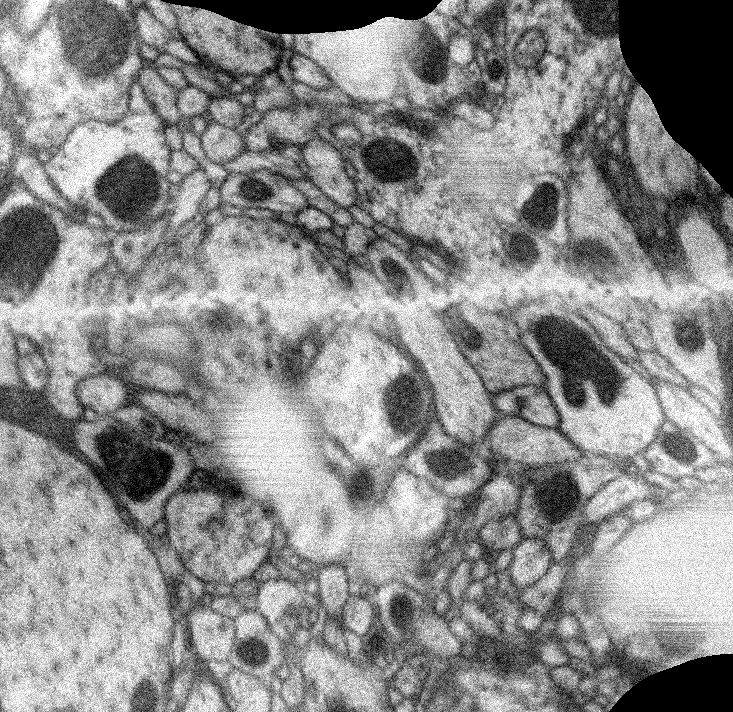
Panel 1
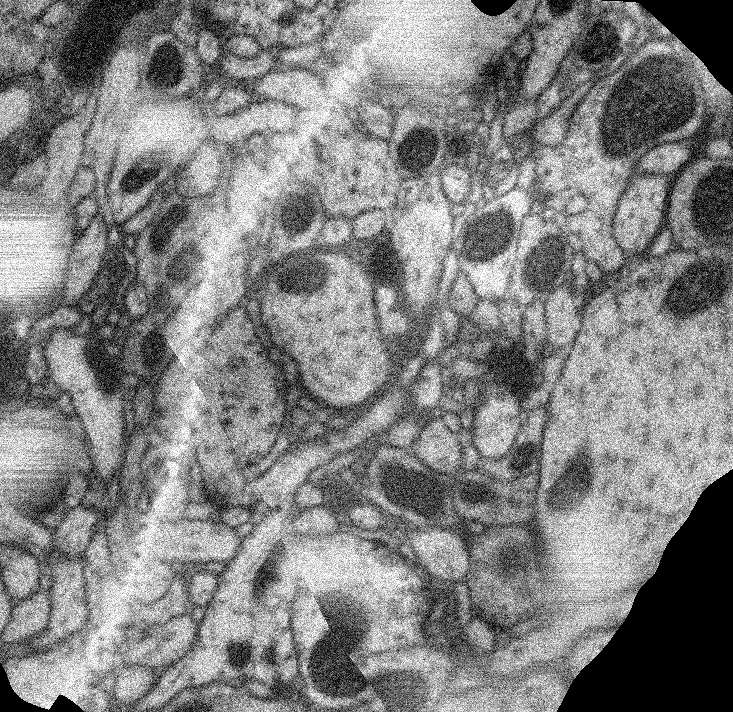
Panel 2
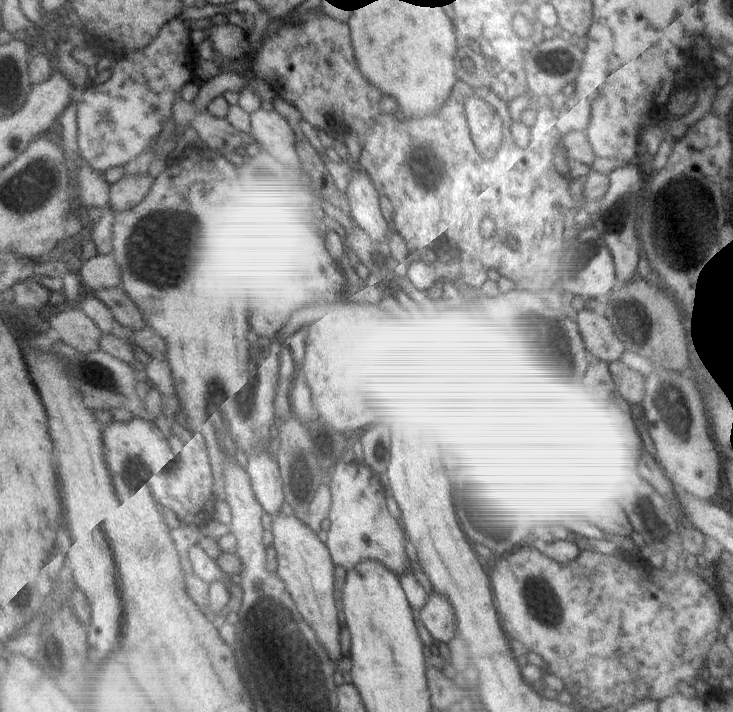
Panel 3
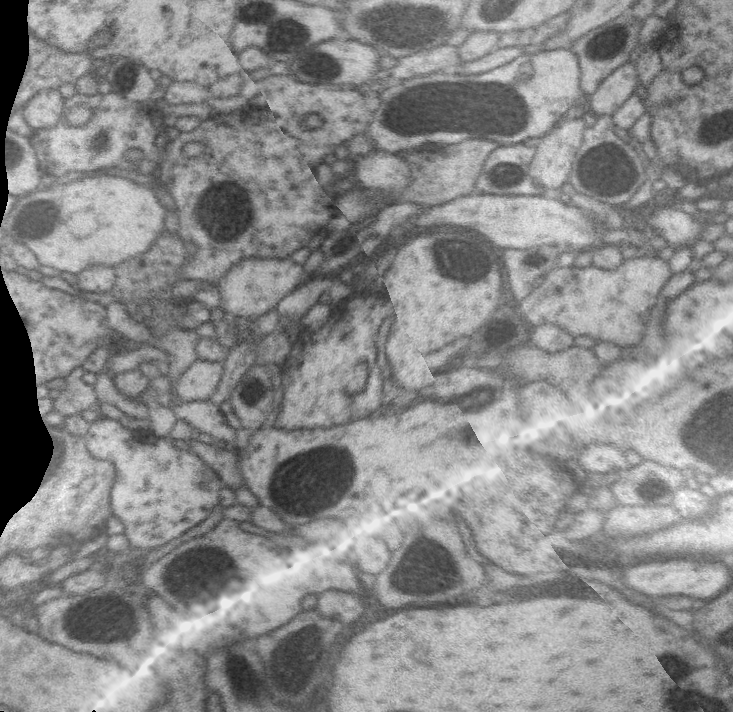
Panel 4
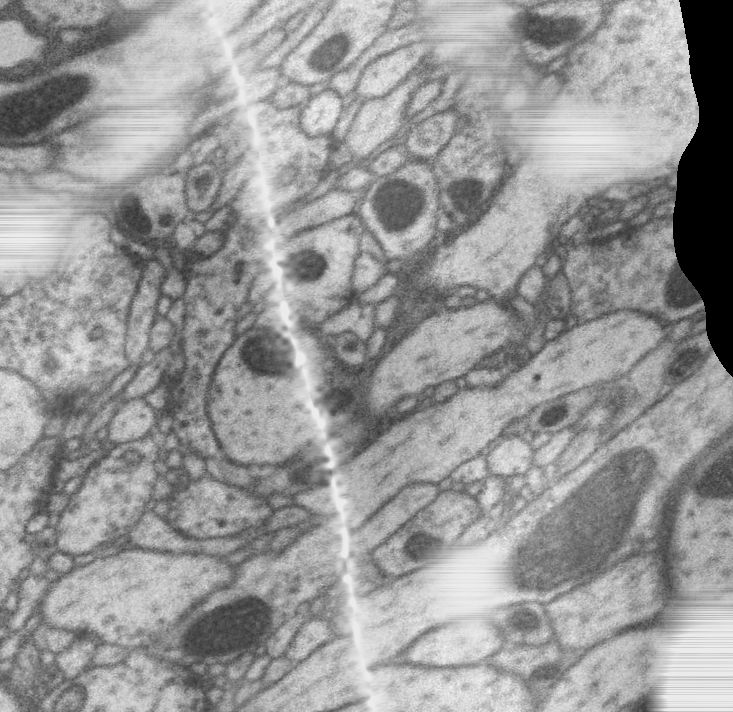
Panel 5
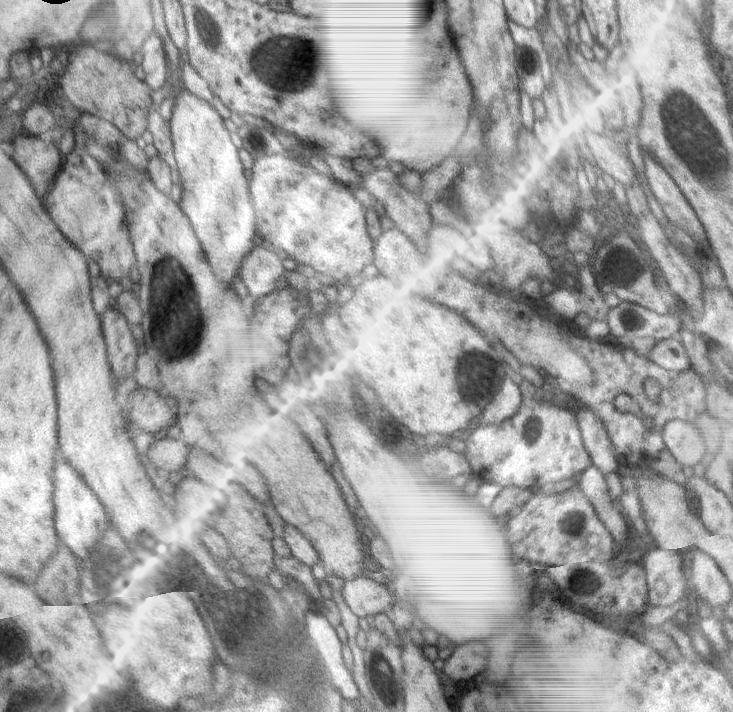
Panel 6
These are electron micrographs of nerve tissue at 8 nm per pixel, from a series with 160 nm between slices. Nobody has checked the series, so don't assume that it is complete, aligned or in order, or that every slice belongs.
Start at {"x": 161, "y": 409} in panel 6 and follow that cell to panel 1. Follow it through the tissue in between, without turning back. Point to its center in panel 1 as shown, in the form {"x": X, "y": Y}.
{"x": 103, "y": 393}

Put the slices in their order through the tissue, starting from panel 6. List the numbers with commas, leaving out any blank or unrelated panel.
6, 5, 3, 4, 1, 2

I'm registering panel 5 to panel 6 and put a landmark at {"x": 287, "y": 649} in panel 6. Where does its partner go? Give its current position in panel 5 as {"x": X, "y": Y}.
{"x": 579, "y": 515}

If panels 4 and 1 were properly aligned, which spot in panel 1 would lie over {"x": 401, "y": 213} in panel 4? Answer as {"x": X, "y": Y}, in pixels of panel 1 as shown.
{"x": 431, "y": 323}

